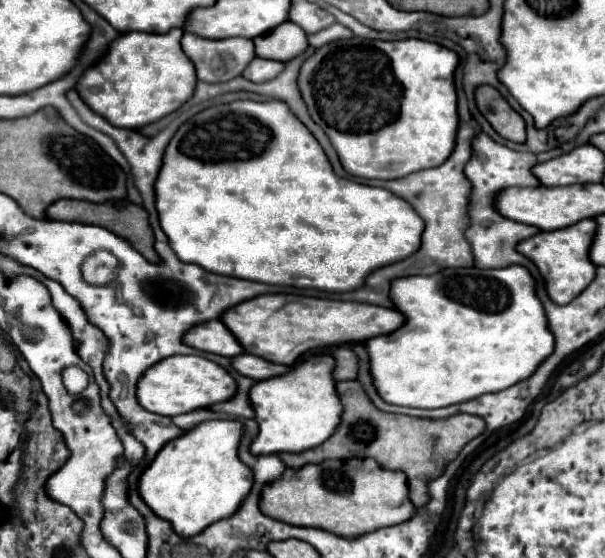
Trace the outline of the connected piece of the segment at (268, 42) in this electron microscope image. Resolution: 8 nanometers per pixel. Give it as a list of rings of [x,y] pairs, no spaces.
[[[282,22],[264,36],[256,36],[254,46],[256,46],[256,56],[260,58],[288,62],[290,58],[296,58],[308,48],[308,38],[292,22]]]

